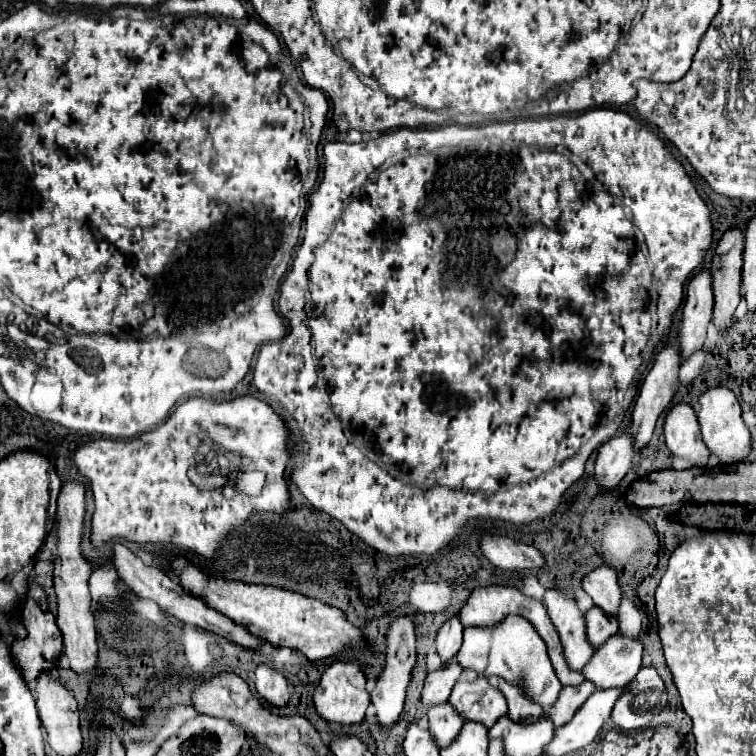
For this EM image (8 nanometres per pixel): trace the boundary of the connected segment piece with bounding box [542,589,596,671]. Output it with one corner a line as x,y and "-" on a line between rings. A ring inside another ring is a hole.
548,589
542,603
560,635
568,667
580,671
596,649
588,647
588,641
584,639
584,617
576,607
576,601
568,601
564,593
556,589

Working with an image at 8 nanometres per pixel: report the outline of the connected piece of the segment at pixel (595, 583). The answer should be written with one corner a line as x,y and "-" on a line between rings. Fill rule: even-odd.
598,567
588,573
582,581
584,591
594,599
594,605
604,613
618,617
618,607
622,599
622,589
618,585
616,571
612,567

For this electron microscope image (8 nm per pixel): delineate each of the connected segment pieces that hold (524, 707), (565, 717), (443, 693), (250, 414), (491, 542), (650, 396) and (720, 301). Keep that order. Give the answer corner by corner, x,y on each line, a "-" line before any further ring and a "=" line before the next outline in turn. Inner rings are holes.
500,681
500,691
506,697
508,703
508,717
516,723
532,723
536,719
540,719
544,715
542,707
536,707
536,703
532,703
530,699
524,699
524,695
520,695
520,691
516,691
516,687
512,687
510,683
=
582,683
580,687
562,687
558,701
548,709
546,715
552,719
554,727
566,725
592,693
594,693
592,683
=
456,661
448,663
448,667
440,667
434,673
428,673
426,683
424,683
424,691
422,691
422,705
428,709
434,705
446,703
460,673
462,673
462,667
=
240,395
220,403
210,397
190,397
186,403
172,410
168,421
138,439
122,443
118,439
100,437
80,443
72,451
74,467
86,479
88,487
92,487
94,513
90,543
94,549
104,547
112,539
126,539
140,545
170,543
186,547
206,559
214,559
228,535
242,527
252,513
286,515
292,511
284,479
292,439
282,417
270,405
254,395
-
177,407
178,411
174,413
-
212,425
236,429
236,437
224,437
224,451
234,451
242,459
252,459
258,469
266,471
266,483
260,495
226,499
220,489
204,491
188,479
186,471
196,463
188,437
204,437
200,429
210,429
=
484,535
480,541
480,549
482,549
484,557
500,569
518,571
518,569
540,569
540,567
544,567
544,557
536,547
514,541
510,537
=
666,345
654,361
654,367
650,369
650,373
646,375
646,381
640,387
640,393
636,397
634,403
634,411
632,411
632,423
630,423
630,435
634,439
634,447
640,451
648,445
648,441
652,439
654,433
654,425
658,421
658,417
664,413
664,409
670,405
672,395
674,395
674,385
678,383
678,371
680,371
680,353
676,345
=
730,229
718,241
710,265
712,291
714,291
712,323
718,329
732,327
732,317
740,303
742,251
744,251
744,233
740,229

